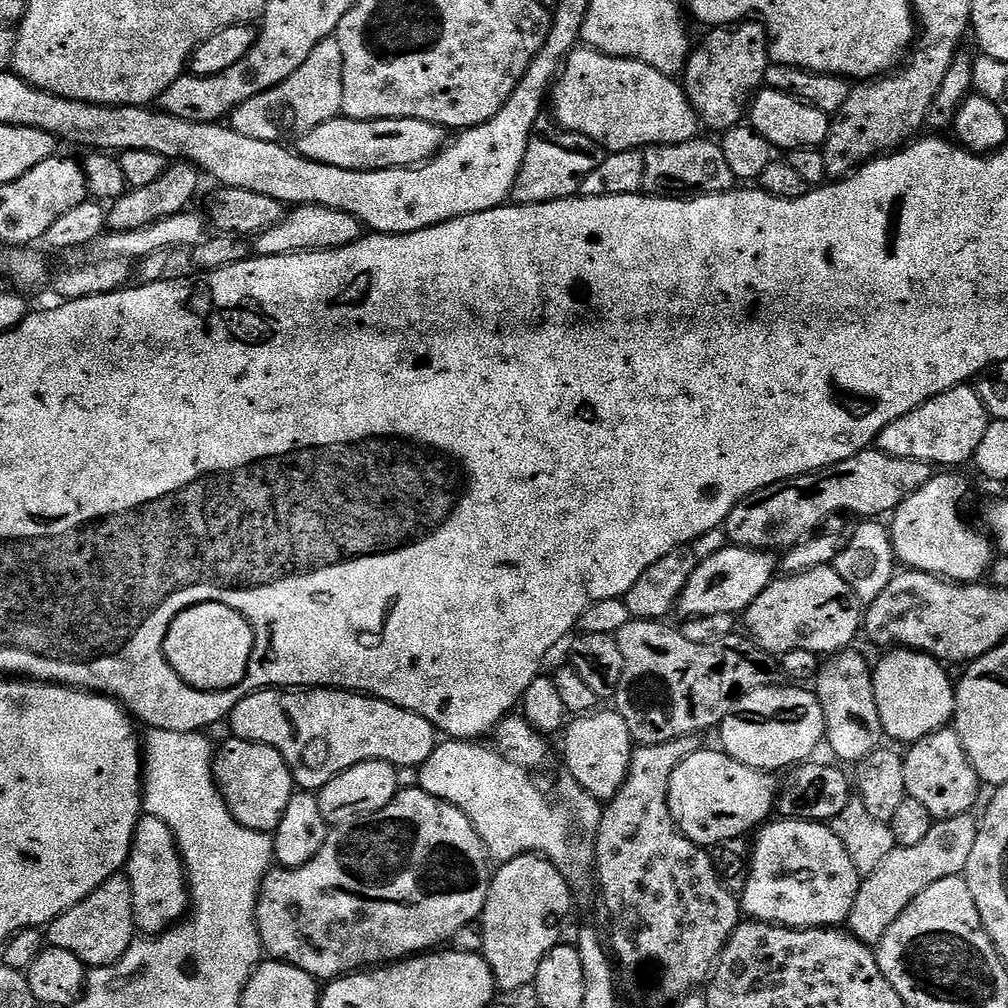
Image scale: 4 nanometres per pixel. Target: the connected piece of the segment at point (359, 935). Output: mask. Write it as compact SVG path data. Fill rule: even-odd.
M418 786L405 787L396 793L396 799L387 804L375 816L355 824L342 824L333 827L324 839L324 845L318 854L306 866L301 868L273 867L260 884L260 901L256 903L256 925L260 931L260 942L263 951L271 959L281 960L284 964L298 966L298 970L306 970L306 974L315 976L317 981L331 982L341 976L351 976L361 970L373 966L387 966L393 962L403 961L417 954L427 954L439 949L447 940L452 940L467 924L472 924L484 915L486 898L490 894L490 886L494 875L494 861L488 854L488 847L478 838L470 818L462 814L453 804L434 798L423 792Z

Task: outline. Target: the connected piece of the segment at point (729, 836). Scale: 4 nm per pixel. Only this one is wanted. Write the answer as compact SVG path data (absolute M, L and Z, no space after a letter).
M703 748L691 752L670 778L668 805L672 820L683 836L701 846L747 837L748 831L759 829L773 815L778 804L777 777L746 766L723 750Z

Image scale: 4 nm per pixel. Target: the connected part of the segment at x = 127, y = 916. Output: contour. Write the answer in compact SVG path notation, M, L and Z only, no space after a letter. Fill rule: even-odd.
M127 875L112 876L94 894L90 894L78 906L66 910L46 928L46 940L58 950L70 950L89 969L105 968L117 964L130 950L133 940L137 939L134 922L134 902L132 887Z

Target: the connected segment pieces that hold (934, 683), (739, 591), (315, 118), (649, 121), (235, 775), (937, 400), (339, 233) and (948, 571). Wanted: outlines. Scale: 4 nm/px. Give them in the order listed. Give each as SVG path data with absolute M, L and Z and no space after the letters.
M911 648L888 650L881 656L884 657L872 668L872 681L878 714L889 741L897 740L903 746L911 746L926 738L926 734L934 734L953 723L956 689L954 680L948 677L949 669L941 661L925 652L913 652Z
M727 546L713 557L699 561L678 601L678 612L681 612L681 617L743 614L754 602L754 598L758 598L758 594L762 594L762 590L766 590L766 586L777 575L778 560L772 556L775 555L759 548Z
M329 38L318 42L310 50L310 58L278 86L242 102L232 111L230 126L246 138L258 138L262 142L288 142L293 138L305 136L310 130L341 115L342 78L344 77L344 58L339 39Z
M577 46L572 49L564 67L552 85L550 104L556 107L555 123L568 132L577 132L601 144L608 152L621 152L631 148L645 149L653 144L681 144L697 139L702 121L692 109L691 99L673 77L646 66L640 60L627 60L607 56L597 48Z
M228 738L221 748L219 745L215 749L214 771L220 797L235 820L243 828L255 832L275 833L276 827L282 822L282 814L286 814L286 806L290 806L297 791L290 766L282 754L278 754L274 746Z
M959 384L890 422L890 426L880 431L875 447L894 458L910 458L933 466L956 466L952 464L964 464L967 460L969 463L975 457L989 419L979 391L968 384Z
M297 204L285 215L278 226L260 233L254 240L256 256L289 256L295 252L325 252L342 246L350 246L365 235L366 225L346 210L330 210L330 206Z
M948 470L945 476L940 474L933 475L922 490L910 494L906 502L897 506L894 515L891 517L890 531L892 534L892 550L896 553L896 559L905 569L943 576L945 580L953 582L976 582L980 576L989 571L994 563L994 544L983 531L979 532L976 528L971 528L964 521L964 516L960 513L960 503L968 496L968 484L960 476L955 476L955 471Z

